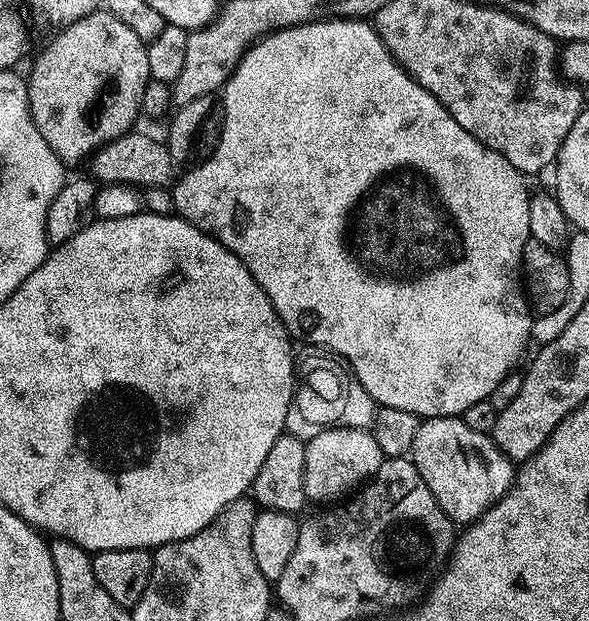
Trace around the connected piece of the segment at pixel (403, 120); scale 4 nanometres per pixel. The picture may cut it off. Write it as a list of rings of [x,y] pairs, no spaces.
[[[360,18],[316,20],[313,24],[303,24],[293,28],[283,28],[280,32],[270,32],[263,40],[257,40],[245,52],[244,57],[240,59],[240,65],[232,71],[232,77],[222,89],[222,123],[220,125],[220,137],[216,140],[215,148],[205,160],[189,167],[185,172],[188,173],[185,176],[183,173],[170,188],[172,204],[176,207],[173,208],[175,215],[190,222],[207,236],[212,236],[218,242],[222,242],[222,246],[226,246],[226,250],[230,250],[237,256],[246,266],[246,270],[250,270],[250,274],[254,274],[254,282],[258,282],[258,286],[262,286],[266,298],[270,298],[270,302],[274,306],[278,318],[284,324],[284,329],[288,332],[289,337],[296,342],[305,340],[308,344],[317,344],[320,347],[317,349],[327,350],[339,357],[341,361],[346,362],[351,375],[359,380],[362,387],[372,395],[372,399],[376,401],[377,405],[394,410],[406,410],[421,418],[429,416],[463,417],[466,406],[474,406],[474,402],[482,402],[491,397],[494,386],[498,386],[498,382],[502,382],[502,378],[506,378],[514,371],[517,367],[516,363],[523,358],[524,351],[527,350],[528,344],[530,345],[534,316],[530,311],[529,297],[522,287],[521,267],[523,247],[526,246],[530,237],[530,191],[528,192],[527,186],[524,185],[525,173],[510,166],[510,162],[506,158],[502,158],[502,154],[498,154],[482,142],[478,142],[478,138],[474,138],[474,134],[462,130],[462,126],[458,126],[458,122],[454,122],[454,118],[450,118],[450,114],[442,106],[442,102],[438,102],[438,98],[434,98],[434,94],[430,94],[422,85],[414,82],[414,78],[410,78],[410,74],[404,72],[400,63],[388,53],[386,46],[380,40],[380,36],[371,23]]]

